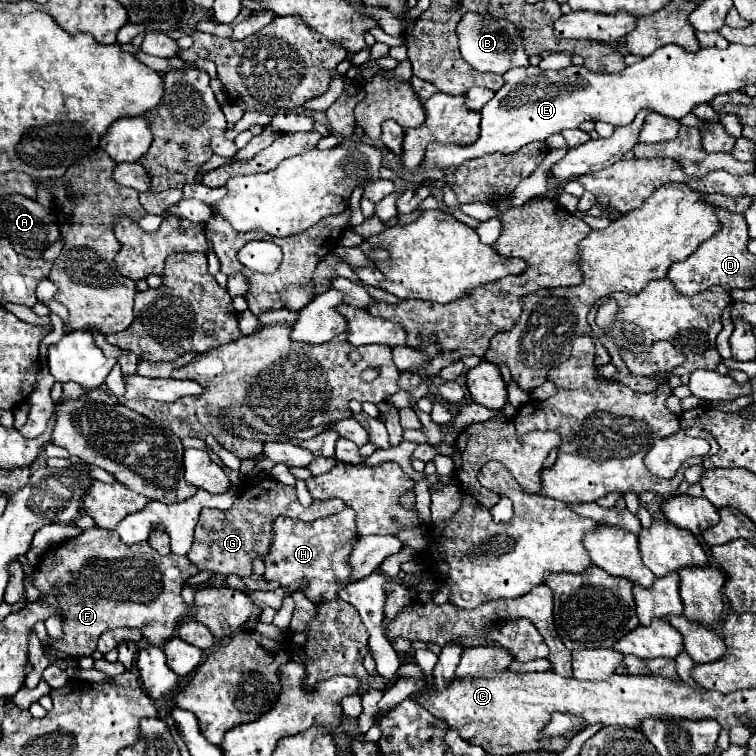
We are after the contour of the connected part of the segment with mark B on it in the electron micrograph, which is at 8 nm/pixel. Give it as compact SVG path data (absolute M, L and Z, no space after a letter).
M468 12L458 24L458 36L460 52L474 70L504 74L514 66L528 66L528 56L522 48L522 40L518 40L518 30L508 20L494 20L490 14L476 16Z

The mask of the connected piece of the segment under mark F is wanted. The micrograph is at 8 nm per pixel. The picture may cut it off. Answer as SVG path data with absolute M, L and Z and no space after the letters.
M94 526L84 530L76 538L50 546L34 570L32 582L42 594L54 594L60 606L64 636L60 640L48 638L50 646L66 654L68 658L80 658L92 656L100 634L112 628L138 628L150 644L162 646L168 638L174 636L176 620L186 612L186 604L180 596L182 584L186 578L198 572L198 568L186 556L160 556L148 542L128 546L120 540L116 532L106 532Z

